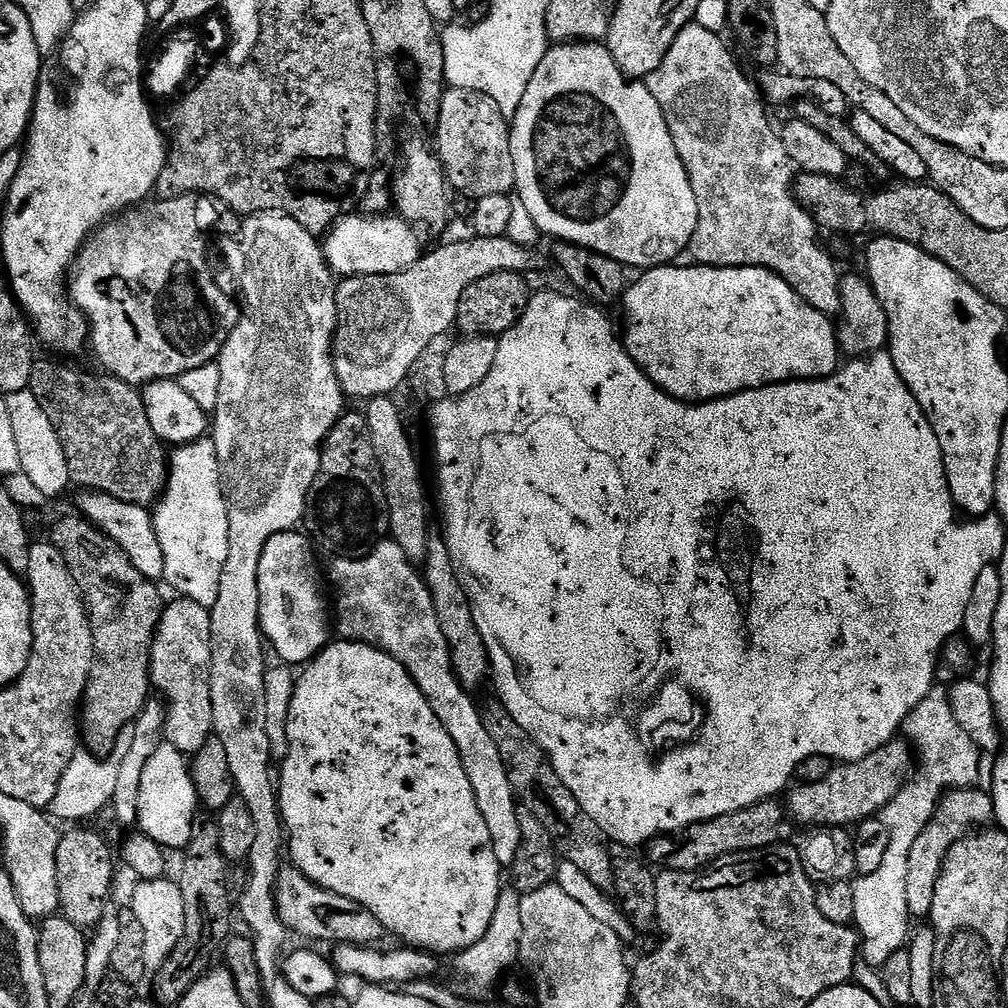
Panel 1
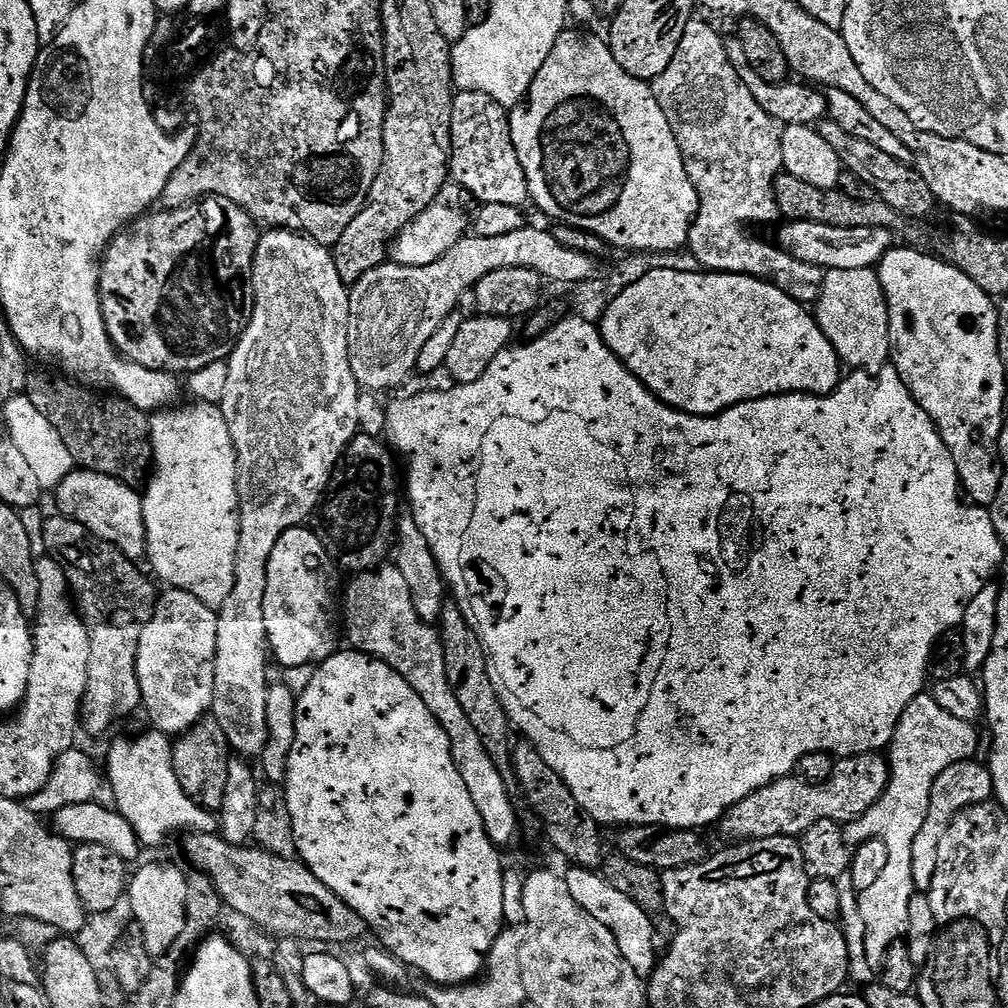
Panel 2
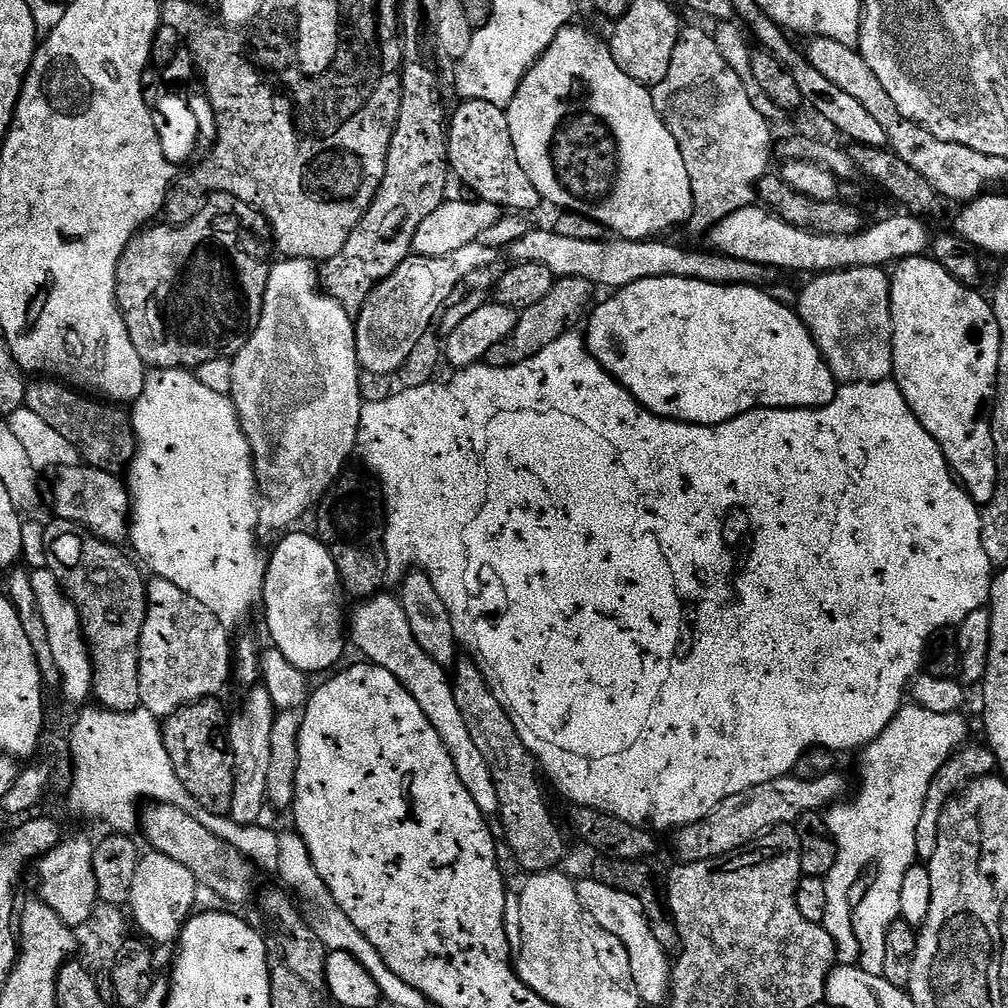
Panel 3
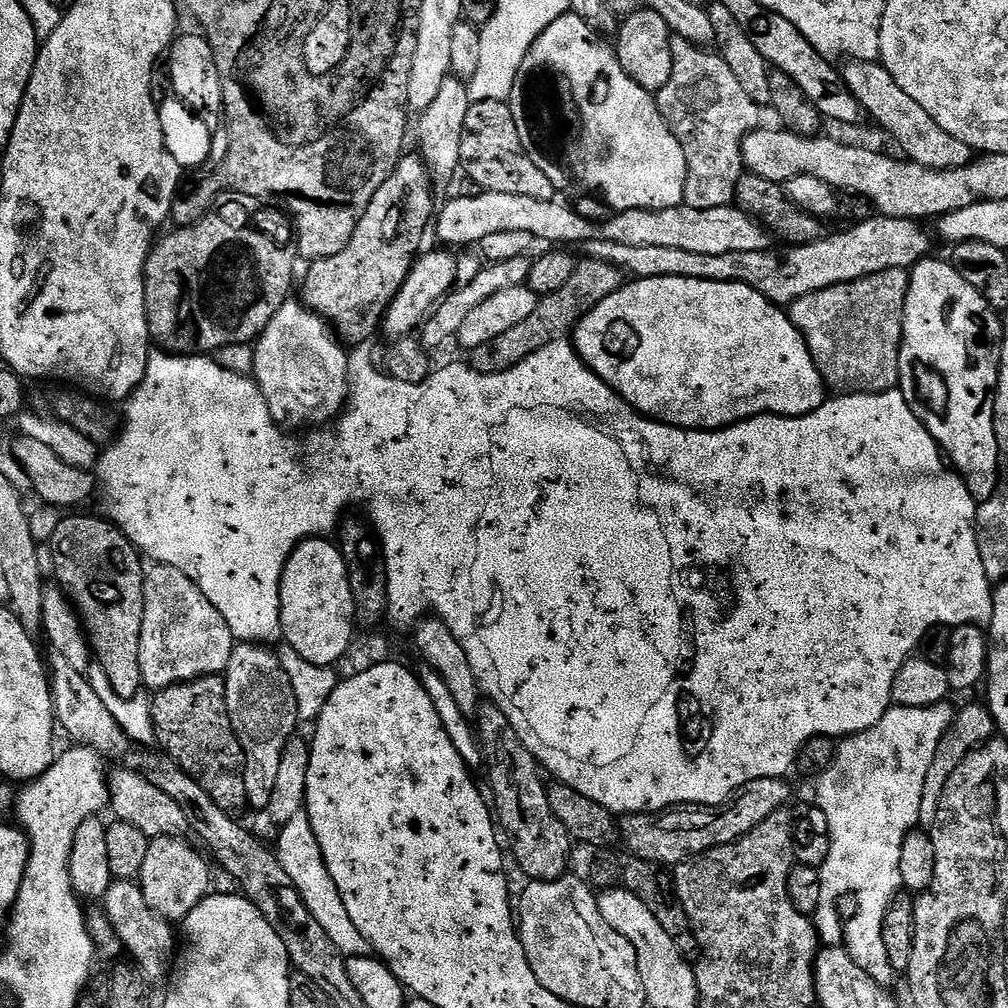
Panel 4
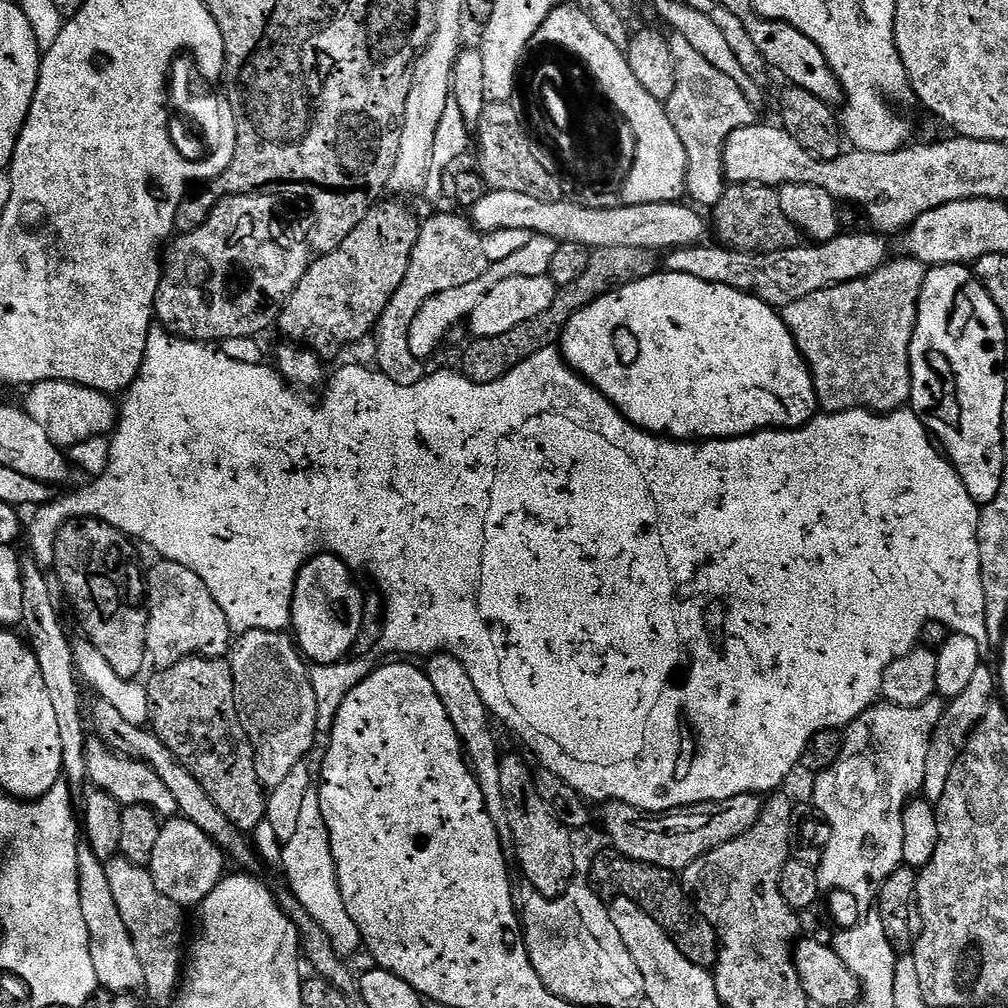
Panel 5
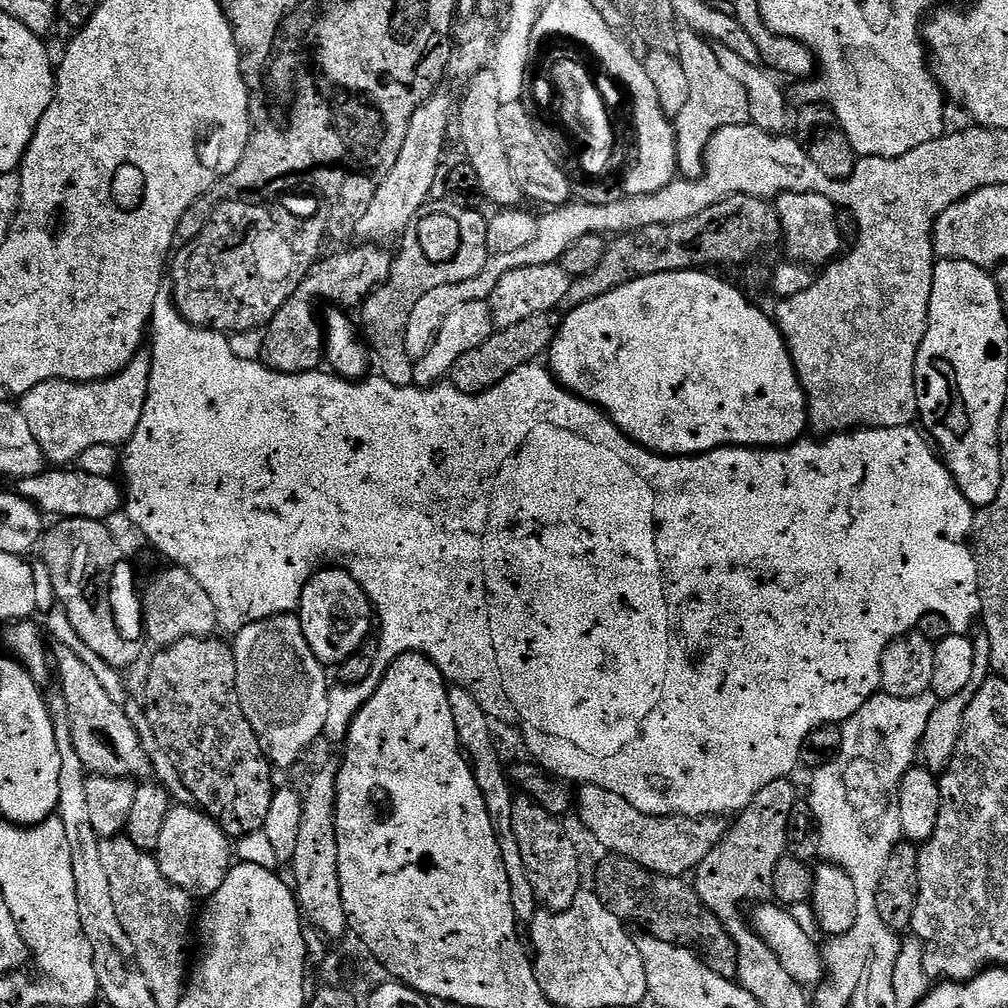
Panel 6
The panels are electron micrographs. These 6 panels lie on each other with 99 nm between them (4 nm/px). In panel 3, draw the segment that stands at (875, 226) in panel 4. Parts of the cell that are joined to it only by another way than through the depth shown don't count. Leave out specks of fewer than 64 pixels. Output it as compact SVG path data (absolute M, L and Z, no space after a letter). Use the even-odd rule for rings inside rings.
M533 230L526 234L518 242L510 246L512 260L529 264L538 262L546 266L558 278L573 276L574 278L586 278L594 286L600 284L607 290L619 290L630 286L634 282L642 282L646 278L690 278L691 280L701 280L711 284L751 284L753 286L761 283L760 279L766 276L766 270L761 264L739 260L733 256L726 256L723 252L707 250L699 252L696 248L683 248L680 244L667 244L667 239L653 238L651 240L621 240L619 238L607 238L598 241L583 241L574 234L563 236L560 232L539 232Z

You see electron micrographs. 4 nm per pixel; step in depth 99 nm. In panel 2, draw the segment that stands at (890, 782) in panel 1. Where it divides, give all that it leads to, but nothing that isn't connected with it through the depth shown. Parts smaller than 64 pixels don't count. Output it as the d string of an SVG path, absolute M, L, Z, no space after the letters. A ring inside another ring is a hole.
M867 752L861 756L849 756L836 760L830 778L821 784L808 784L805 780L789 774L780 780L770 782L742 802L729 808L718 821L718 829L728 842L765 840L775 836L803 837L814 822L834 822L841 826L853 824L887 788L888 761L880 752Z

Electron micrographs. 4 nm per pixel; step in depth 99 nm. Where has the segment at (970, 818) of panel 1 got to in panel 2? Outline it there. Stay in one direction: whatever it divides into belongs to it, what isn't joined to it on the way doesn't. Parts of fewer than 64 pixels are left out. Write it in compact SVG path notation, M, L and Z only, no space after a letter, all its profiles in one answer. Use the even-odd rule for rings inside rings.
M979 759L963 760L954 766L946 766L942 774L934 782L930 790L930 806L926 814L926 822L922 822L922 830L915 835L911 861L913 863L913 878L917 889L927 890L934 882L934 870L938 866L938 846L942 842L942 834L950 826L950 822L962 810L975 804L987 804L993 799L992 775L987 763Z

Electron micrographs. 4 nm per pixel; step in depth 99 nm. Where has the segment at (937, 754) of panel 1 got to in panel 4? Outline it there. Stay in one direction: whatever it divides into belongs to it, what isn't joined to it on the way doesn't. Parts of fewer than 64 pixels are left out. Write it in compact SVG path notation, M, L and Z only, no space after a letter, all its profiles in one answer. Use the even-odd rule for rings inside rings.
M948 702L930 707L902 707L893 705L882 721L870 730L860 731L856 735L845 737L836 749L836 757L830 766L818 778L815 803L822 810L828 823L830 834L830 854L820 867L822 878L822 905L832 906L840 897L854 894L858 898L858 914L843 925L843 947L866 970L874 982L888 986L894 979L890 958L886 958L886 942L882 942L884 909L895 900L902 888L902 842L921 823L922 792L926 786L930 762L948 732L948 727L956 721L957 709Z

